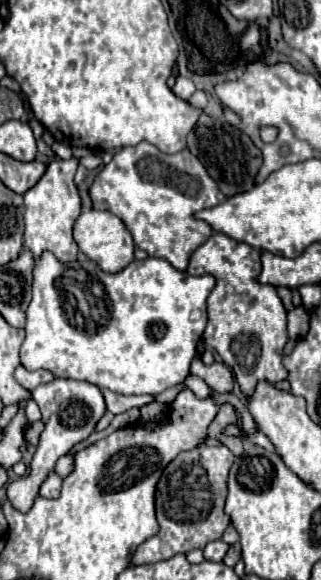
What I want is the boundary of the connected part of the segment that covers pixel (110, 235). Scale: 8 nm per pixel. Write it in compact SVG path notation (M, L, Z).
M90 209L86 213L82 213L74 225L74 241L78 243L80 251L94 263L98 263L98 267L102 267L102 271L106 273L118 273L124 267L128 267L134 259L134 241L130 231L124 227L124 223L110 211L98 211L98 209Z

